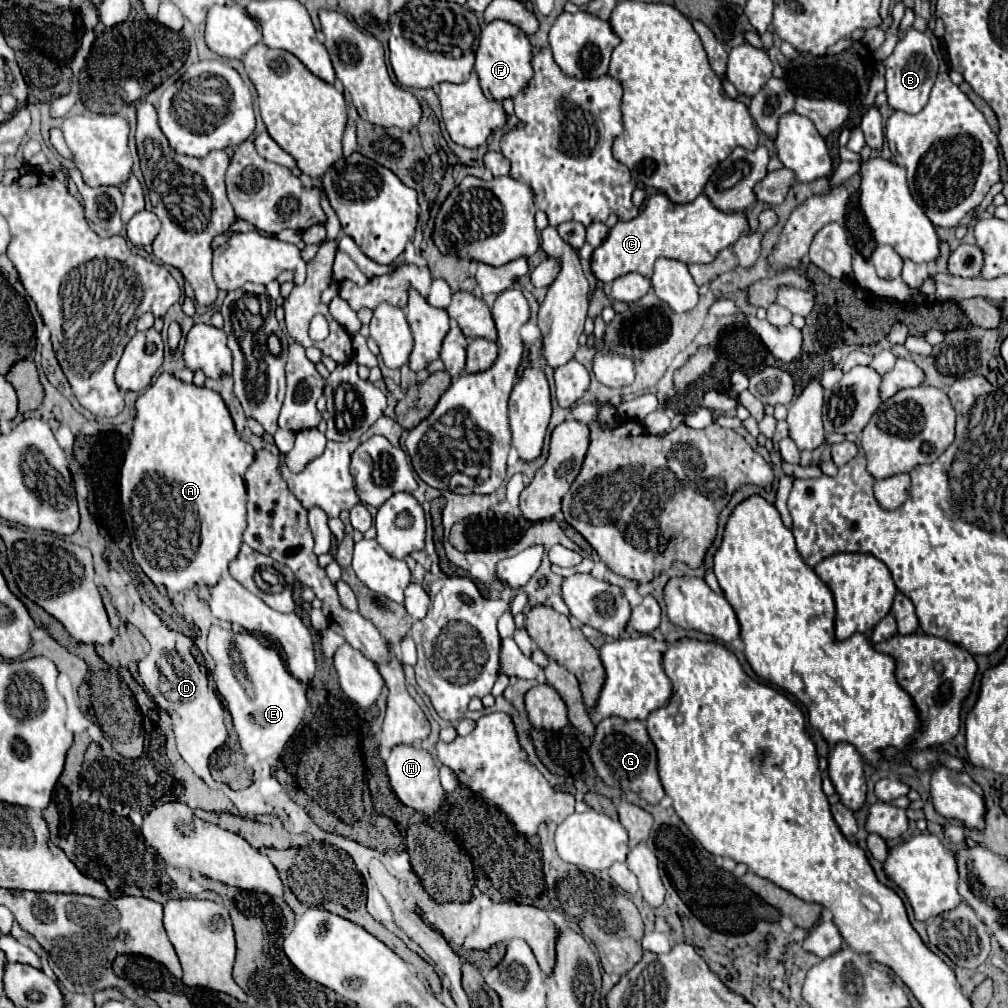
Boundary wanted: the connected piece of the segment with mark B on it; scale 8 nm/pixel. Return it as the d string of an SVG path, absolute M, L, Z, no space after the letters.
M909 28L897 42L893 54L883 60L883 66L885 66L885 80L887 80L885 92L889 96L889 106L893 110L903 110L909 114L921 112L929 100L929 92L933 88L939 70L939 60L933 52L929 36Z

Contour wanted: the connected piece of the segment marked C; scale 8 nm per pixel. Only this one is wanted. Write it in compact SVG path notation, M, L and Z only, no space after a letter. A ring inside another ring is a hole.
M659 192L647 200L637 218L617 222L617 226L611 228L605 242L595 248L591 270L601 282L613 282L629 272L639 272L645 278L651 278L657 258L673 258L685 264L709 264L723 248L731 248L743 234L749 234L745 212L721 212L705 194L699 194L687 204L673 204L663 192Z

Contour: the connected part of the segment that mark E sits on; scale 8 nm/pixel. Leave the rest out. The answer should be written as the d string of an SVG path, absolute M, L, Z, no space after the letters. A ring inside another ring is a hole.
M213 626L209 632L209 654L217 664L213 676L217 692L233 716L233 728L239 736L241 750L259 760L279 758L287 740L305 716L307 686L285 670L278 651L259 644L257 636L252 633L233 634L231 630ZM241 674L247 676L251 686L241 686Z

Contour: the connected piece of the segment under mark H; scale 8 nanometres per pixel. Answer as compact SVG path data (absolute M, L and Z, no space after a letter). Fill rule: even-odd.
M397 746L391 750L385 766L387 766L387 776L391 780L391 788L395 790L397 798L405 806L415 808L417 812L423 812L423 814L431 814L431 816L437 816L443 810L447 798L439 782L439 768L435 766L429 752L415 746Z

